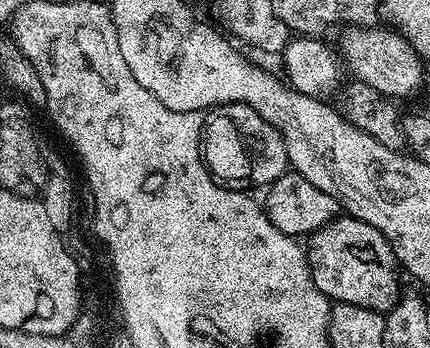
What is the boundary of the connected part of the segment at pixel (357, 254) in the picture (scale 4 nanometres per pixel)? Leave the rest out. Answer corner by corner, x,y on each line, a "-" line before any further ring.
342,213
309,236
305,253
316,289
334,303
360,305
379,313
388,312
397,305
400,264
390,241
380,229

